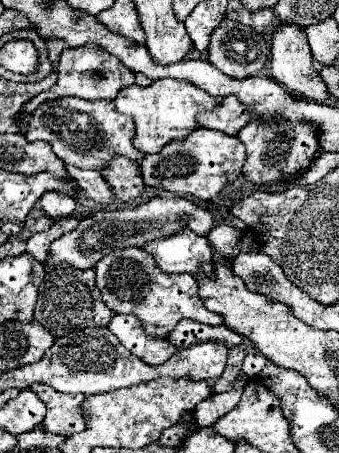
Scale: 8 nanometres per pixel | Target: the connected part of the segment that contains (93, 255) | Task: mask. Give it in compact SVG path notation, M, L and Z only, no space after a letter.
M153 198L147 204L141 204L137 208L125 208L125 210L99 210L95 214L83 216L79 220L79 226L73 232L63 234L49 246L49 256L45 266L57 268L57 266L69 266L75 270L89 270L95 268L97 262L121 248L127 246L139 246L143 248L151 240L171 236L175 232L181 232L185 228L193 230L199 236L207 236L213 228L213 212L209 208L203 208L187 198Z

